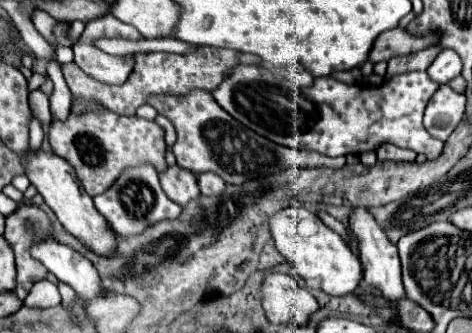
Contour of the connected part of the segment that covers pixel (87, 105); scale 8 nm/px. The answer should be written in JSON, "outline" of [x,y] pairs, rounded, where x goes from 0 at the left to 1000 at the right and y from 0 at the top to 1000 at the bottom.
{"outline":[[[153,291],[148,333],[153,333],[157,345],[174,345],[174,339],[186,339],[186,333],[225,333],[225,321],[220,321],[212,303],[199,303],[199,297]]]}

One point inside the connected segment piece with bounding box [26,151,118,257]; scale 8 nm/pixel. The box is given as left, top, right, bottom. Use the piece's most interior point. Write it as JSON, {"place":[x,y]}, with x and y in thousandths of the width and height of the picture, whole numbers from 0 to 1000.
{"place":[114,535]}

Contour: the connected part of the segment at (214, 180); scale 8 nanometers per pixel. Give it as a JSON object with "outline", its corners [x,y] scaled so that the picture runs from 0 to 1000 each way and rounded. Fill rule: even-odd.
{"outline":[[[424,520],[419,526],[419,556],[432,592],[449,592],[449,586],[470,586],[470,574],[479,568],[479,550],[449,520]]]}

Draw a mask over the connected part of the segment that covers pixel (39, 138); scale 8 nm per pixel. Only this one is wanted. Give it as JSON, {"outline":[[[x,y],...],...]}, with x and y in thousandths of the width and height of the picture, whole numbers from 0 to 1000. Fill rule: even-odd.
{"outline":[[[68,342],[68,363],[61,375],[61,444],[68,453],[81,453],[93,420],[93,393],[87,369]]]}

